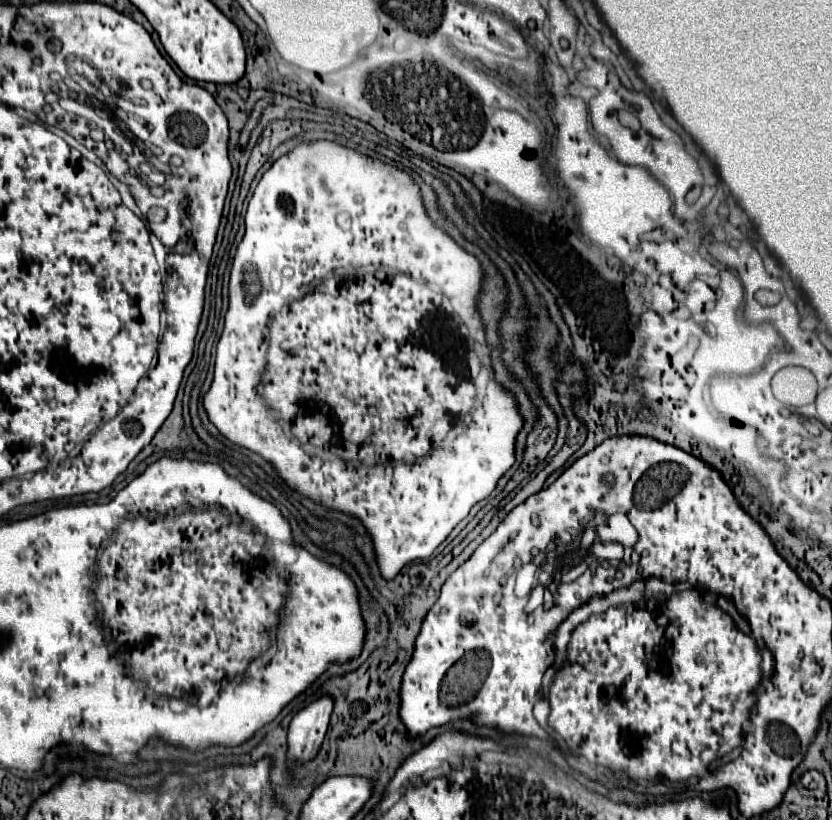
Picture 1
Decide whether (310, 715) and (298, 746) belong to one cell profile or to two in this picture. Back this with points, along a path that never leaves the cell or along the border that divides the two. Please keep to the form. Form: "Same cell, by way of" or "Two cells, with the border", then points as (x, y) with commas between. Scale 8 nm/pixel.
Same cell, by way of (294, 729)

